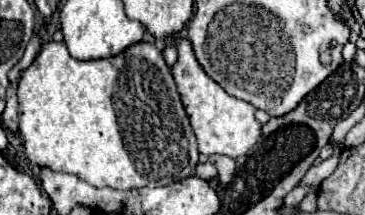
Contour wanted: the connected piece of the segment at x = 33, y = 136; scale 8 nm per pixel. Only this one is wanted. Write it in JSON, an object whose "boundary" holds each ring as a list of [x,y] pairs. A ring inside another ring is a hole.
{"boundary":[[[46,42],[42,46],[42,50],[38,52],[36,60],[32,62],[32,66],[22,72],[22,78],[18,82],[18,102],[20,102],[20,108],[18,108],[18,118],[20,118],[18,130],[20,130],[20,136],[24,138],[26,158],[30,162],[38,164],[38,166],[46,166],[46,168],[52,168],[52,170],[76,174],[76,176],[80,176],[82,180],[86,180],[88,184],[92,184],[96,188],[108,186],[108,188],[118,188],[118,190],[132,190],[132,188],[144,188],[144,186],[148,186],[148,188],[168,186],[168,184],[174,184],[176,180],[188,178],[194,172],[196,164],[198,164],[196,136],[192,132],[192,126],[188,122],[188,116],[186,116],[184,106],[180,102],[180,96],[176,92],[174,78],[172,78],[170,68],[166,66],[166,62],[162,58],[162,52],[150,42],[138,42],[138,44],[130,46],[130,48],[126,48],[118,56],[104,58],[104,60],[88,60],[88,62],[74,60],[68,54],[64,42]]]}

